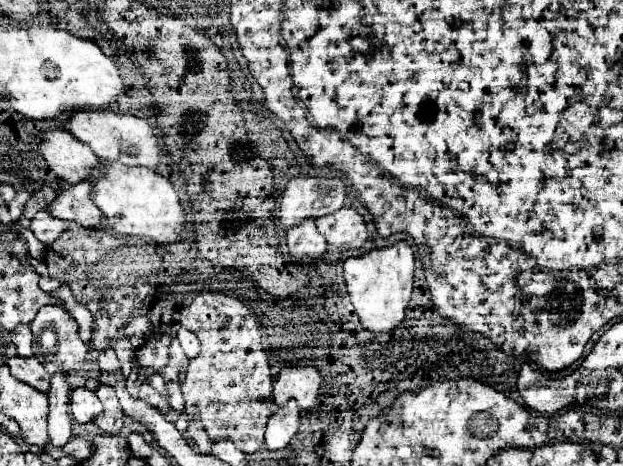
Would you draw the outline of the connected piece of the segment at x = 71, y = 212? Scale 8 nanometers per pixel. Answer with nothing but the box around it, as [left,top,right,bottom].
[46,181,102,229]

